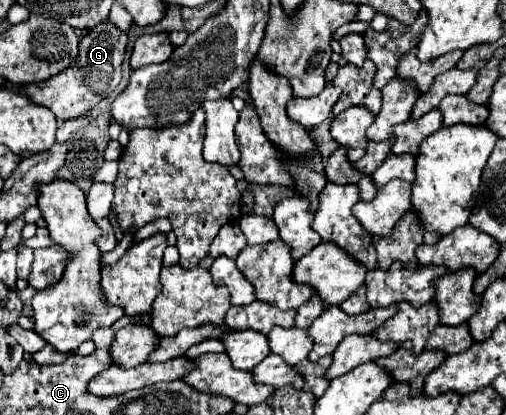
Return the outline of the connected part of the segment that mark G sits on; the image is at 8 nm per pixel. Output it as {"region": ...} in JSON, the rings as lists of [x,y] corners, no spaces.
{"region":[[[106,19],[80,39],[78,59],[68,69],[54,75],[52,79],[46,79],[44,83],[26,85],[24,91],[30,97],[30,101],[48,107],[56,115],[56,119],[66,121],[82,117],[88,109],[96,107],[106,95],[110,95],[118,87],[122,79],[124,49],[126,49],[126,33]]]}

